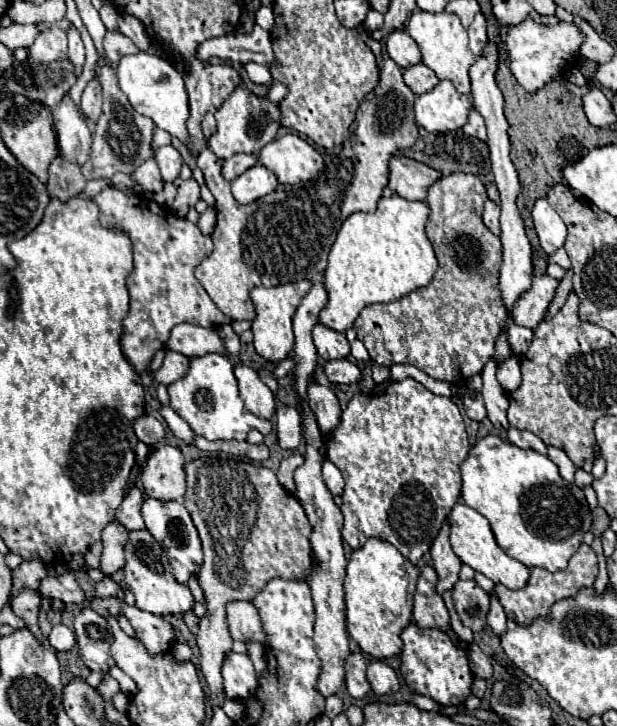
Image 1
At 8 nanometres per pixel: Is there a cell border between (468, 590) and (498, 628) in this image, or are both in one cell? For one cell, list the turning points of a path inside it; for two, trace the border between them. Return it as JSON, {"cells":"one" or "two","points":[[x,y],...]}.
{"cells":"two","points":[[486,625],[487,614],[489,613],[490,606],[490,594]]}

